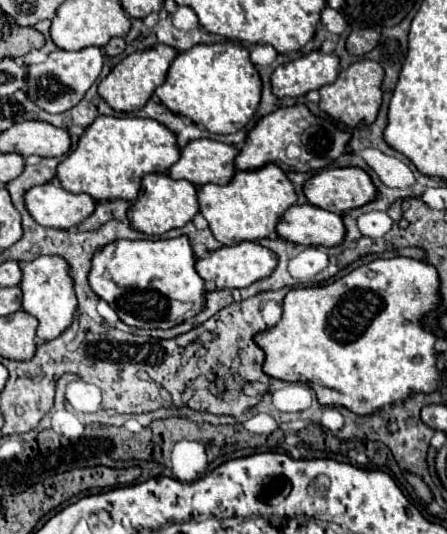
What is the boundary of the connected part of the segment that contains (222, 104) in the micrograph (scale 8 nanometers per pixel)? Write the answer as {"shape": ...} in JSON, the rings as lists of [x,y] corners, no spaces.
{"shape":[[[197,44],[175,58],[165,84],[155,94],[171,112],[203,124],[209,132],[233,134],[245,128],[255,116],[261,100],[261,78],[249,60],[249,50],[241,44]]]}

